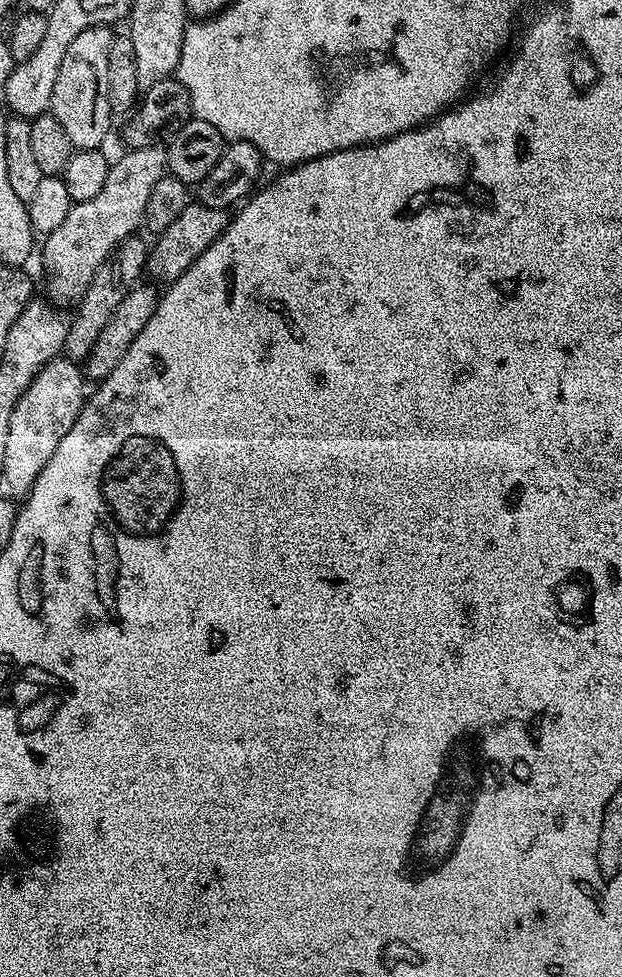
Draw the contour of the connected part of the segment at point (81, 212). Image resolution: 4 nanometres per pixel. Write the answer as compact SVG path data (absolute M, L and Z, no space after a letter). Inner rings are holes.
M163 147L154 148L134 148L125 151L125 156L120 161L113 163L108 169L106 186L94 198L86 198L86 202L73 204L70 214L66 214L64 221L58 225L58 230L54 230L49 236L43 237L44 243L44 272L48 275L47 297L51 303L57 306L68 306L79 301L84 295L84 291L90 286L90 278L98 274L98 266L110 258L113 250L137 231L136 227L143 225L146 214L146 202L149 201L150 192L154 189L154 184L166 175L168 166L168 153Z

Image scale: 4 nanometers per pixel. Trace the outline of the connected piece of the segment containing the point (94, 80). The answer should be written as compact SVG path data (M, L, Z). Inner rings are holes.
M108 26L82 30L62 57L58 79L54 81L50 115L58 118L62 130L66 130L66 135L70 137L73 149L100 148L114 123L108 81L108 55L113 35L113 29Z

